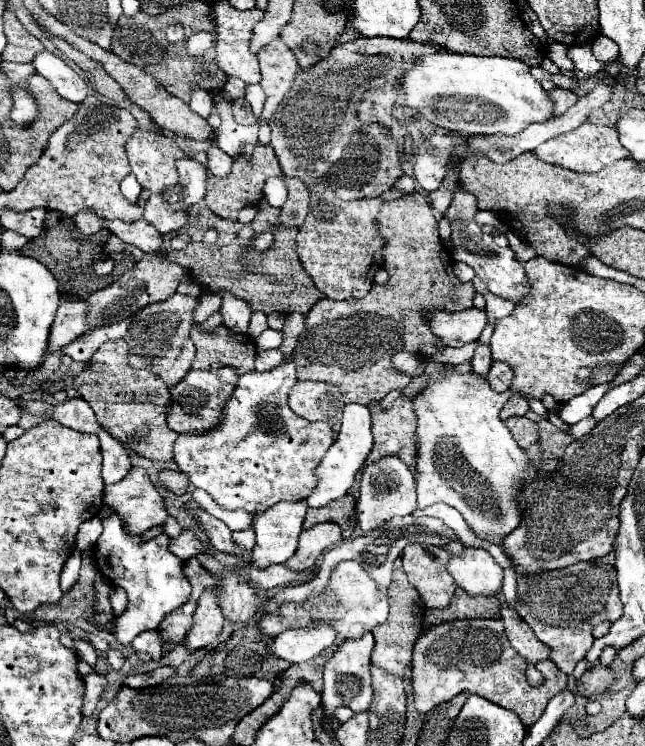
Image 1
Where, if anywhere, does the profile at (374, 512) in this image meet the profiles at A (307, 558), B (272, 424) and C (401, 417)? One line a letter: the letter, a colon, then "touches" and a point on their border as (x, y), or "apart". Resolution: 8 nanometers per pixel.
A: apart
B: apart
C: touches (399, 459)

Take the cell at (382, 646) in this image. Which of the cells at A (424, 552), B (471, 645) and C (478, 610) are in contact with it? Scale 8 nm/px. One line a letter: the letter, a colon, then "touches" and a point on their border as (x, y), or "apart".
A: touches (411, 584)
B: touches (412, 650)
C: touches (423, 620)

